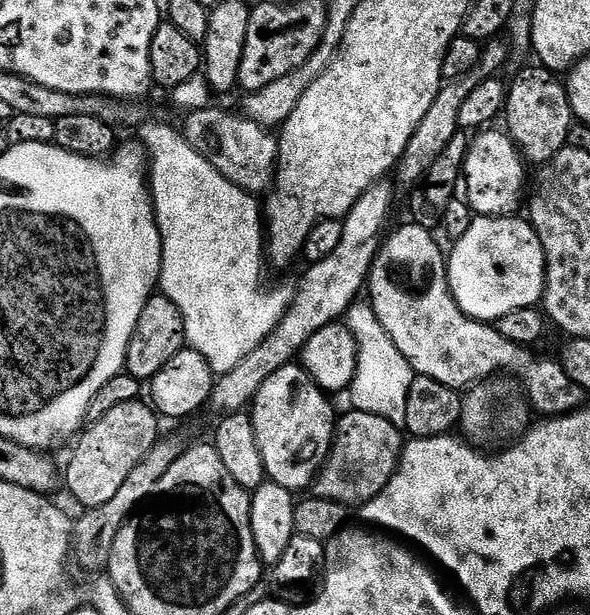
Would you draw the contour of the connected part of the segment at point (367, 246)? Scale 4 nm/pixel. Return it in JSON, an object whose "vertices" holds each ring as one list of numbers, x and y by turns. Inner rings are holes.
{"vertices":[[384,178,378,184,372,184,351,207,351,211,343,220,343,233,337,250,333,250,329,258,316,260,310,265,311,269,304,274,303,281,299,284,299,292,297,288,286,315,271,331,269,338,265,338,265,342,261,342,261,346,257,346,253,354,249,354,240,364,233,366,233,370,222,373,216,379,215,389,212,390,209,401,210,411,219,412,220,417,244,411,254,401,261,386,265,386,265,378,277,374,277,370,292,363,297,353,307,345,309,338,317,334,317,330,346,317,348,308,360,299,359,291,362,288,364,291,368,283,371,267,381,247,387,215,395,204,395,192,391,189,389,181,390,179]]}

